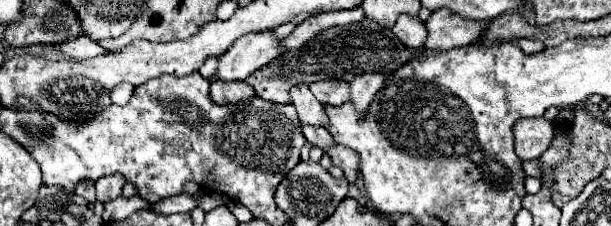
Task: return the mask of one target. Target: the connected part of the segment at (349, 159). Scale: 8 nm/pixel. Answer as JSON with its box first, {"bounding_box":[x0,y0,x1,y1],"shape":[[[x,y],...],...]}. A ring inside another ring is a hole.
{"bounding_box":[327,145,361,183],"shape":[[[333,145],[327,153],[329,153],[331,161],[345,171],[345,177],[351,183],[355,183],[359,179],[359,175],[361,175],[361,171],[359,171],[359,155],[355,155],[355,151],[351,151],[351,149],[343,147],[343,145]]]}

